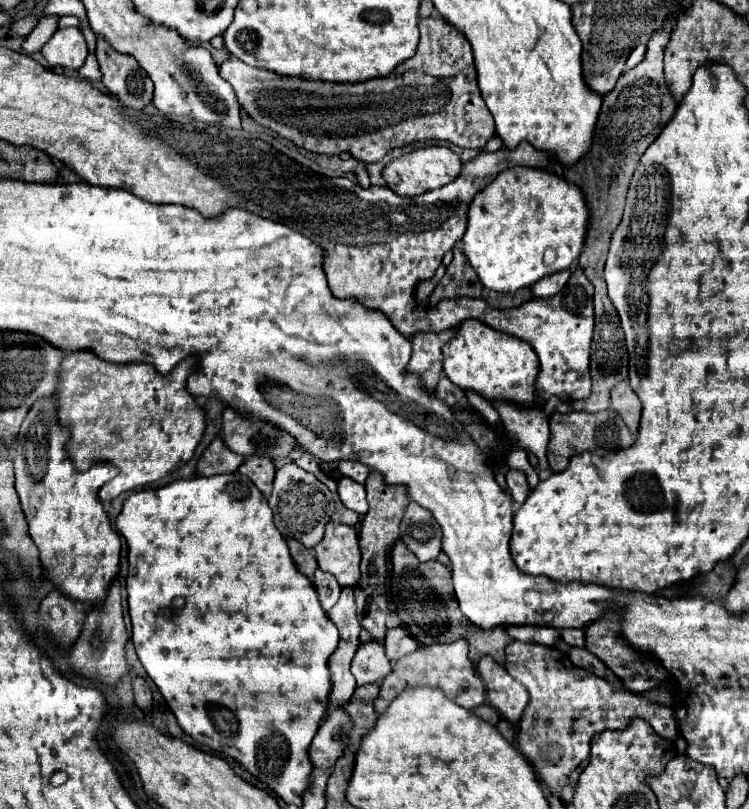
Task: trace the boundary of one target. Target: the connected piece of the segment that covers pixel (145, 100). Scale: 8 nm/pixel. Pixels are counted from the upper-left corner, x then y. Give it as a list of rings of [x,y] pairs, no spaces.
[[[97,37],[95,47],[97,47],[95,55],[97,55],[97,61],[99,61],[99,67],[101,67],[101,73],[103,73],[103,83],[105,83],[107,91],[131,109],[141,111],[145,105],[149,105],[151,99],[153,99],[153,85],[151,85],[151,79],[147,77],[147,73],[135,61],[135,57],[127,57],[125,53],[115,53],[115,49],[111,49],[111,45],[107,45],[103,41],[103,37]]]

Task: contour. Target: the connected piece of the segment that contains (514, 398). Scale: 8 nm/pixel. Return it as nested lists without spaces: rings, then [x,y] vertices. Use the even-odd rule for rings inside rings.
[[[465,319],[457,335],[443,347],[443,371],[461,389],[481,393],[485,399],[503,399],[523,407],[533,407],[535,377],[539,373],[539,359],[531,345],[513,335],[491,329],[477,319]]]

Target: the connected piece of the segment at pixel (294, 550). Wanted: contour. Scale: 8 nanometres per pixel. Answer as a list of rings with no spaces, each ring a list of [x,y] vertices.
[[[289,541],[289,551],[291,551],[291,557],[297,565],[297,569],[307,575],[309,579],[313,579],[313,573],[317,569],[317,561],[315,561],[315,555],[313,551],[307,551],[303,545],[299,545],[297,541]]]

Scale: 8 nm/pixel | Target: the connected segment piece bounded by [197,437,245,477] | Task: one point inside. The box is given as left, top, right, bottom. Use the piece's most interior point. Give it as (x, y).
(217, 459)

